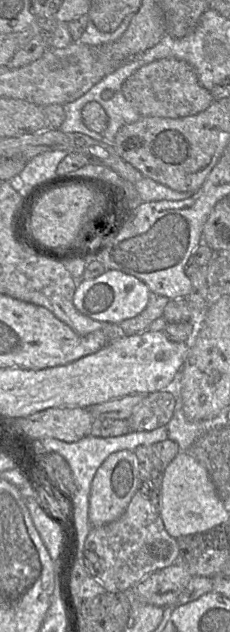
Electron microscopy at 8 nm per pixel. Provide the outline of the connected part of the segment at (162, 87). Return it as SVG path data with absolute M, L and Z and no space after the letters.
M175 58L160 59L142 66L124 81L122 93L141 117L192 116L207 109L214 101L210 91L200 84L194 68Z

